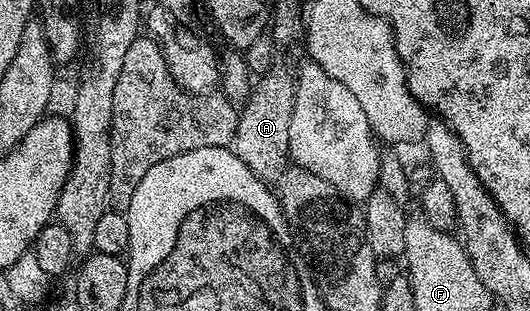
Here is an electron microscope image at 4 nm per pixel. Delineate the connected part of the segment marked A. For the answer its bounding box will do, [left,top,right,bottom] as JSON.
[230,63,296,185]

